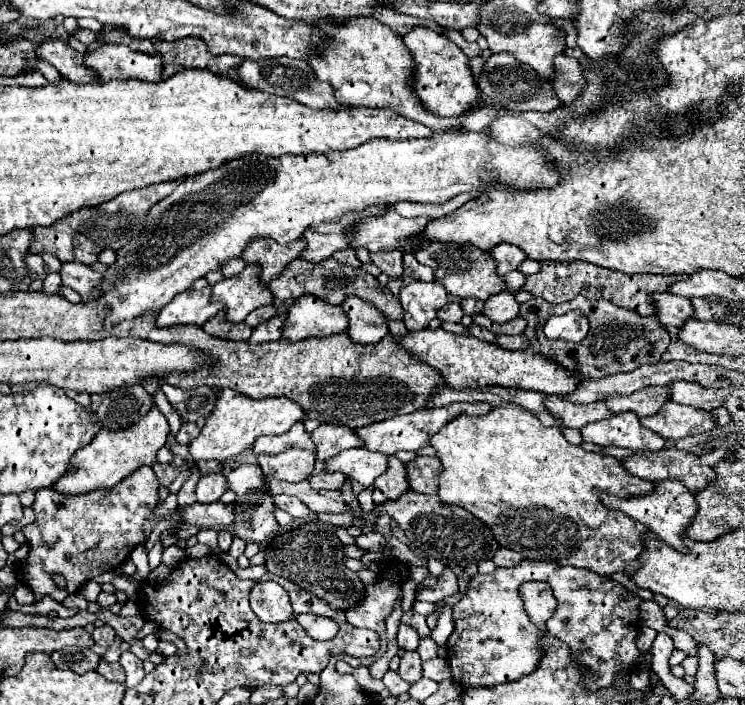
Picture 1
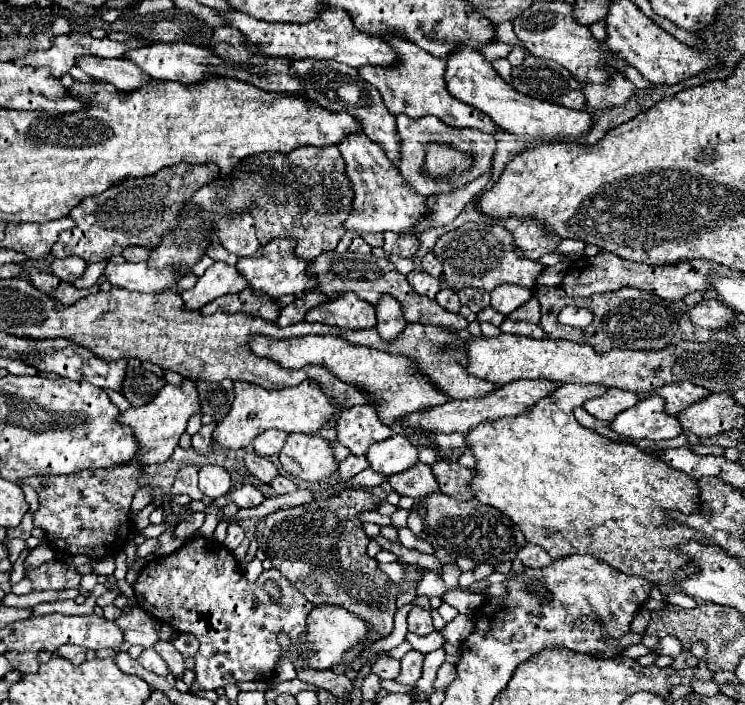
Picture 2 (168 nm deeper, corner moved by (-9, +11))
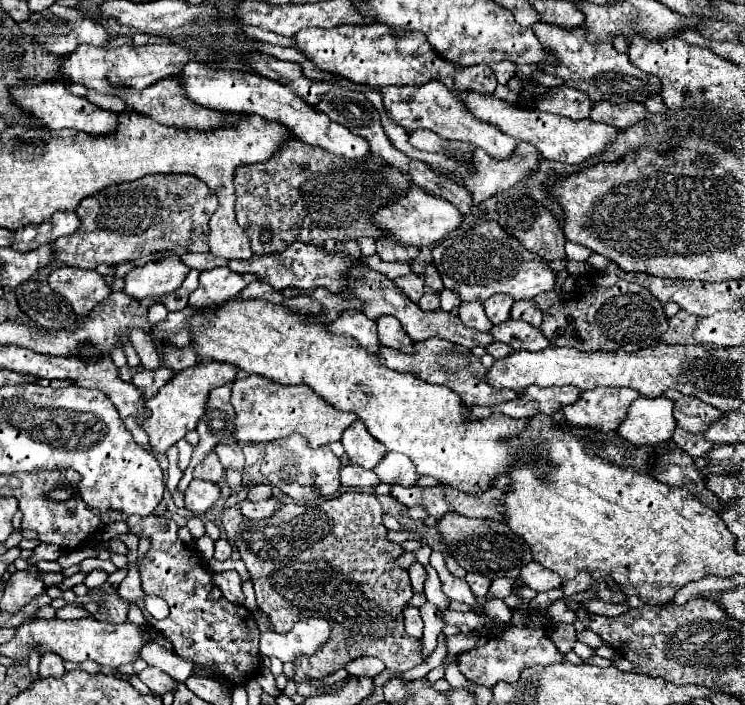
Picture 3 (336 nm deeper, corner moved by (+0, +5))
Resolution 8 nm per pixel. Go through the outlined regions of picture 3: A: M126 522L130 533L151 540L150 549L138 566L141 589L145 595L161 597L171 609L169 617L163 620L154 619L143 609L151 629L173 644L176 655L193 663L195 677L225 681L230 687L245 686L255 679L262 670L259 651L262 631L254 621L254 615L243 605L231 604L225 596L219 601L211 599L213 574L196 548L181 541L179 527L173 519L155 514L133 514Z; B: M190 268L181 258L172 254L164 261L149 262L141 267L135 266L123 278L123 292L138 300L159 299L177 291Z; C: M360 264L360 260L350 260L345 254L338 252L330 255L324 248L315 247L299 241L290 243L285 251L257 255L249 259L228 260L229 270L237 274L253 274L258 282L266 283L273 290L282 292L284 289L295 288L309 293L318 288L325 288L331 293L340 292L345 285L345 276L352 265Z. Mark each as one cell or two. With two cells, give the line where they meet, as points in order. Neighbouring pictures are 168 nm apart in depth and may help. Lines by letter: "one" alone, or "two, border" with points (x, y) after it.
A: one
B: one
C: one

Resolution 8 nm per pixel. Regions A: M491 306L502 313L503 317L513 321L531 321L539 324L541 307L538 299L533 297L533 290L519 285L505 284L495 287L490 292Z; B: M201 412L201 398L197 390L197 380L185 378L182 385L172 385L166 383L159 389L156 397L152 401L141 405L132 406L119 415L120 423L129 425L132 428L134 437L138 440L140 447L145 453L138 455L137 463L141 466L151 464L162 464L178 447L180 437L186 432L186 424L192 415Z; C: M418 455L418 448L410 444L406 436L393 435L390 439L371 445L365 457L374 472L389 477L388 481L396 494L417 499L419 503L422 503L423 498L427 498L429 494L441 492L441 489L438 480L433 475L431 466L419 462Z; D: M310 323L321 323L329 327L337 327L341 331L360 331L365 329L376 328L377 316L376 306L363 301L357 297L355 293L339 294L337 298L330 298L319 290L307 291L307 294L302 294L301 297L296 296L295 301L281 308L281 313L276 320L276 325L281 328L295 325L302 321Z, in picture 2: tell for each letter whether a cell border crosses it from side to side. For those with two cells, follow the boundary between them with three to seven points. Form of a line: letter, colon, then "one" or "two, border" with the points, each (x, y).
A: two, border (532, 295), (519, 306), (505, 316)
B: one
C: two, border (418, 462), (402, 472), (393, 474), (389, 478)
D: two, border (331, 299), (317, 304), (304, 317), (305, 319)

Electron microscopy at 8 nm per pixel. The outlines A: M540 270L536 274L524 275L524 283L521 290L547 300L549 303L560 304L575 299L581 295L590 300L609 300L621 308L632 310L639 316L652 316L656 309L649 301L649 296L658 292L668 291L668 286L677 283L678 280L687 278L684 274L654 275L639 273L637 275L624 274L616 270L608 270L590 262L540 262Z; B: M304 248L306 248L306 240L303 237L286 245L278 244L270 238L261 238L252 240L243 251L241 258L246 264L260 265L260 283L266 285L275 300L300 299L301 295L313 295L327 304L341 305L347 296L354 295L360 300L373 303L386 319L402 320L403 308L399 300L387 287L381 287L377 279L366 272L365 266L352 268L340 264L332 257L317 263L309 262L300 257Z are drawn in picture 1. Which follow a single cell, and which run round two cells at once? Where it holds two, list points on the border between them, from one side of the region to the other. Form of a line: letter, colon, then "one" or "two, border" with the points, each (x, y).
A: one
B: two, border (299, 257), (293, 259), (275, 278), (265, 284)

